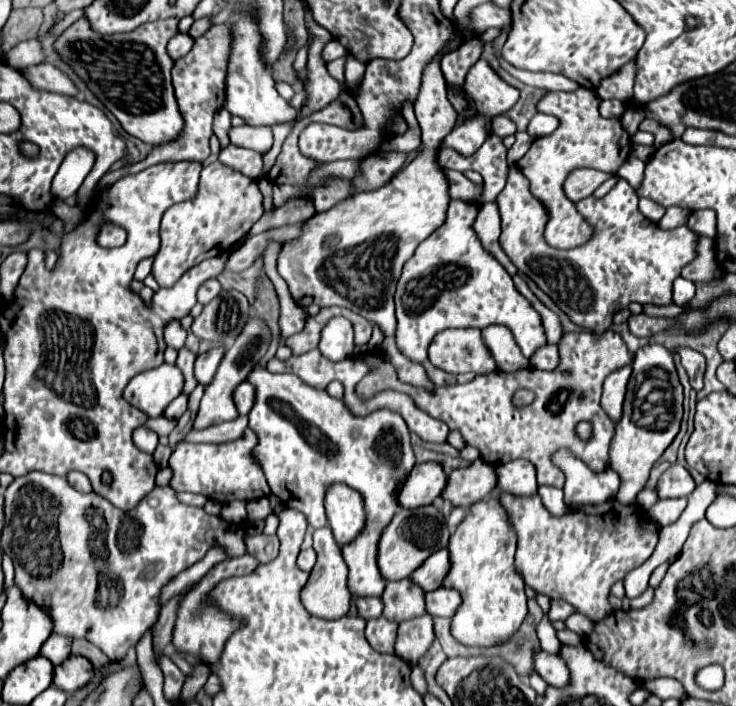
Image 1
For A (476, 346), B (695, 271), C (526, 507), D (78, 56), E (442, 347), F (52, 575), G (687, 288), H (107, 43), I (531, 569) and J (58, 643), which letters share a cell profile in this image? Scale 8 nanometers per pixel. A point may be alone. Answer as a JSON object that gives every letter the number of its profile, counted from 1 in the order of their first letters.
{"A":1,"B":2,"C":3,"D":4,"E":1,"F":5,"G":6,"H":4,"I":3,"J":7}

